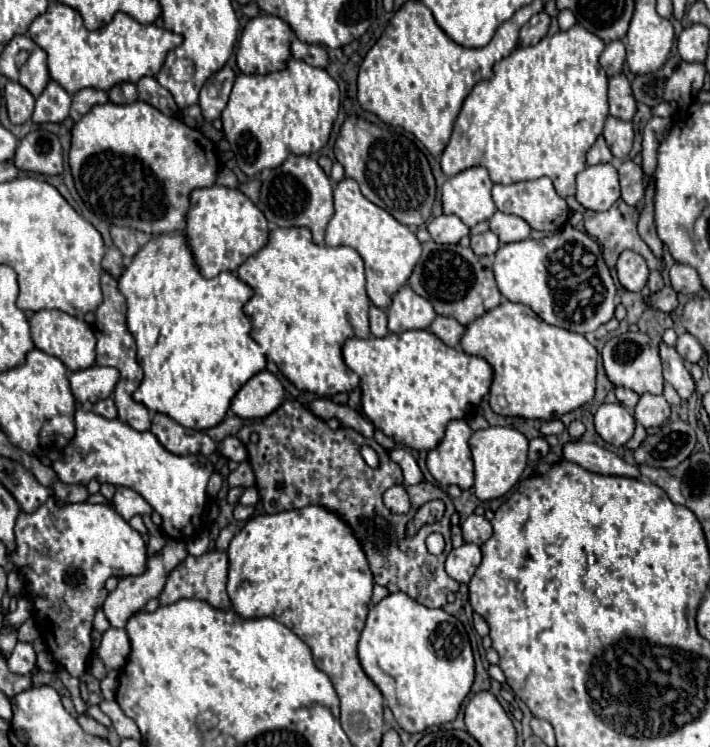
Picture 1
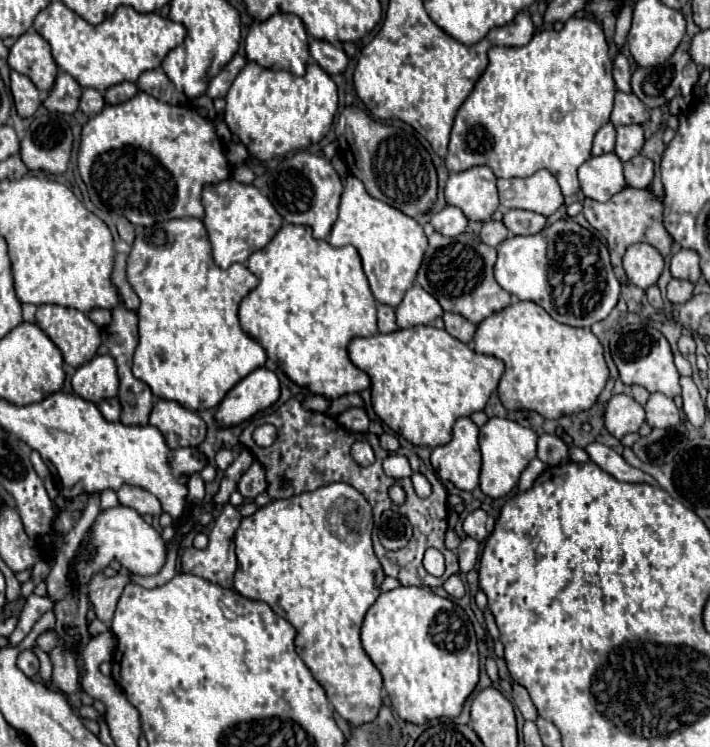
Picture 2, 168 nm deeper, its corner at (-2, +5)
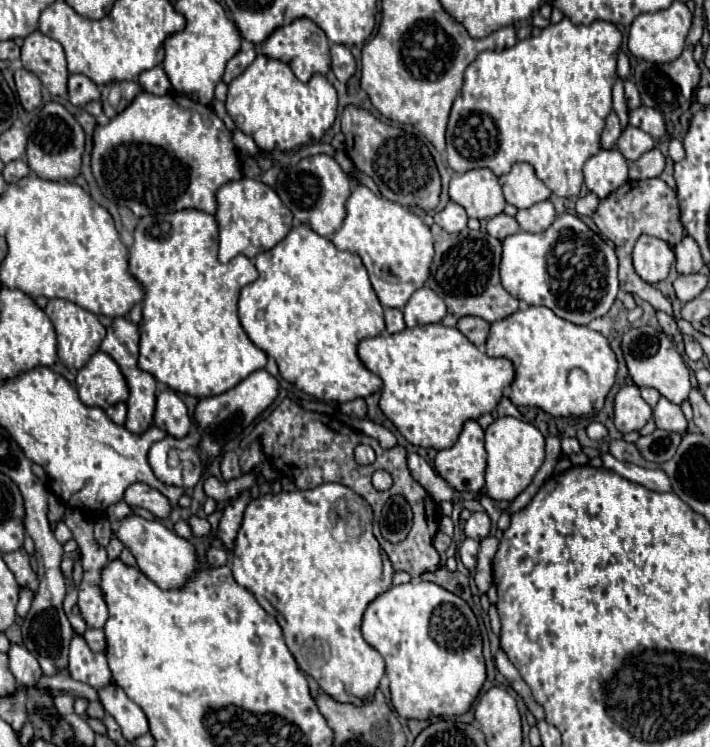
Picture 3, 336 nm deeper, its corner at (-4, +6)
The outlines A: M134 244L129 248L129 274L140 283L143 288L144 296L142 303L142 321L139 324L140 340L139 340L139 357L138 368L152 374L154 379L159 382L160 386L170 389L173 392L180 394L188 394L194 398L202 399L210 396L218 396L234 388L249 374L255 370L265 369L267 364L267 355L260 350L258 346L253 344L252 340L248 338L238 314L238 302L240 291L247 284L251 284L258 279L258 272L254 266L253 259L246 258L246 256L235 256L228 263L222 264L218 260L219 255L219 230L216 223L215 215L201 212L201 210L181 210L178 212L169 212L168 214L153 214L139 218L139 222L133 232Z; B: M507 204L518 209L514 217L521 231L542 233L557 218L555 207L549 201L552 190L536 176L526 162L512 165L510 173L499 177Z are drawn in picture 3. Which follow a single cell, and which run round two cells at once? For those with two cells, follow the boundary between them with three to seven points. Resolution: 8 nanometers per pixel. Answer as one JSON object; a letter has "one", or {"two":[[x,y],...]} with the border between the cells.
{"A":"one","B":{"two":[[548,200],[538,201],[528,207],[518,209]]}}

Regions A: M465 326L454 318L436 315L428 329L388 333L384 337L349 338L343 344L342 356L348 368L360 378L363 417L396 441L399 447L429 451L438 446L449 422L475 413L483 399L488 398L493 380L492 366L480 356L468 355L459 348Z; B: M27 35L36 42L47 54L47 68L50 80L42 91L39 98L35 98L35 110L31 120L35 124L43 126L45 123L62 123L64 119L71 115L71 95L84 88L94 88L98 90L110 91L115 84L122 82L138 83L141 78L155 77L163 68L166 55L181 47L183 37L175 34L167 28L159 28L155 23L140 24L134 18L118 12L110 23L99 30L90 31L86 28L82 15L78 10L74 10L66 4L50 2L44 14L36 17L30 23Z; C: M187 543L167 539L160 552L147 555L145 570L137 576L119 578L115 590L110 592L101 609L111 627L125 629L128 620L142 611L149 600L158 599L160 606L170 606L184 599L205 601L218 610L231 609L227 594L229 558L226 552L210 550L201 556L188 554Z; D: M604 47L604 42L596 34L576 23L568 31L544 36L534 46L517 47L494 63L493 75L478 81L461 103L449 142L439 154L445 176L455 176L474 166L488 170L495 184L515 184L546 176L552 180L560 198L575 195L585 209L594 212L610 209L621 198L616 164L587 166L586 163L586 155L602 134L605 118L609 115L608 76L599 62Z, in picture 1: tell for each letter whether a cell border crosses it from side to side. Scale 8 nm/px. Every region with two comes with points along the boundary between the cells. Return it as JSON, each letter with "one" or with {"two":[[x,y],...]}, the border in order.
{"A":{"two":[[427,329],[447,345],[458,348]]},"B":{"two":[[50,79],[56,81],[70,95]]},"C":{"two":[[188,554],[167,576],[167,580],[158,598]]},"D":{"two":[[587,166],[575,176],[575,194]]}}

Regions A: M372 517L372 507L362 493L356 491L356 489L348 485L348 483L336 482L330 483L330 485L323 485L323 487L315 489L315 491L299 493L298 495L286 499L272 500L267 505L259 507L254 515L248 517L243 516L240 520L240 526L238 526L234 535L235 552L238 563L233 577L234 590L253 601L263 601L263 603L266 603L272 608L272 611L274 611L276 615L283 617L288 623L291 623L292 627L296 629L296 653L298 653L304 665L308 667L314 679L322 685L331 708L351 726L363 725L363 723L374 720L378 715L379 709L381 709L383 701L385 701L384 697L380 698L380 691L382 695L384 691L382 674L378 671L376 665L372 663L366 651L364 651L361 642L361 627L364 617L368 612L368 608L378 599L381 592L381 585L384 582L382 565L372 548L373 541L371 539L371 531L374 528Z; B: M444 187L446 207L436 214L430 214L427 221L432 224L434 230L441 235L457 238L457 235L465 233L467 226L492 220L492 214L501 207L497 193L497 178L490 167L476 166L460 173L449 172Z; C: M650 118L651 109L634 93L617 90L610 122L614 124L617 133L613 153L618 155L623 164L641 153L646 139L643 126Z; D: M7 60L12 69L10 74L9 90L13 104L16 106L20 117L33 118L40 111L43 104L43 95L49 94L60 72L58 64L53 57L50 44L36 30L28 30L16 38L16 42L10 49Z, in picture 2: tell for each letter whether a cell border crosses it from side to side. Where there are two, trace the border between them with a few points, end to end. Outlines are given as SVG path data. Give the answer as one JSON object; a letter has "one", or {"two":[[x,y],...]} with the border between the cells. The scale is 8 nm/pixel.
{"A":"one","B":{"two":[[447,205],[452,204],[456,206],[471,223]]},"C":{"two":[[642,126],[637,123],[630,123],[615,127]]},"D":{"two":[[12,70],[24,74],[42,95]]}}

